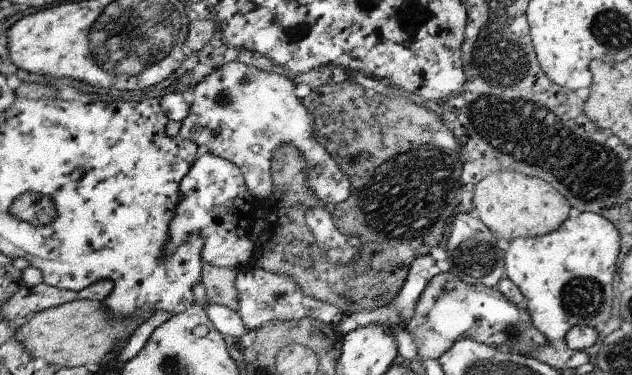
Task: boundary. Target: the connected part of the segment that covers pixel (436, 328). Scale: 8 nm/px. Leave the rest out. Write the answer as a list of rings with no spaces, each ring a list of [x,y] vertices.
[[[452,272],[438,273],[426,285],[418,299],[415,313],[404,324],[414,339],[420,358],[440,359],[458,339],[472,339],[492,347],[507,349],[526,355],[529,349],[550,345],[542,334],[528,321],[524,309],[510,302],[496,287],[470,284]]]

